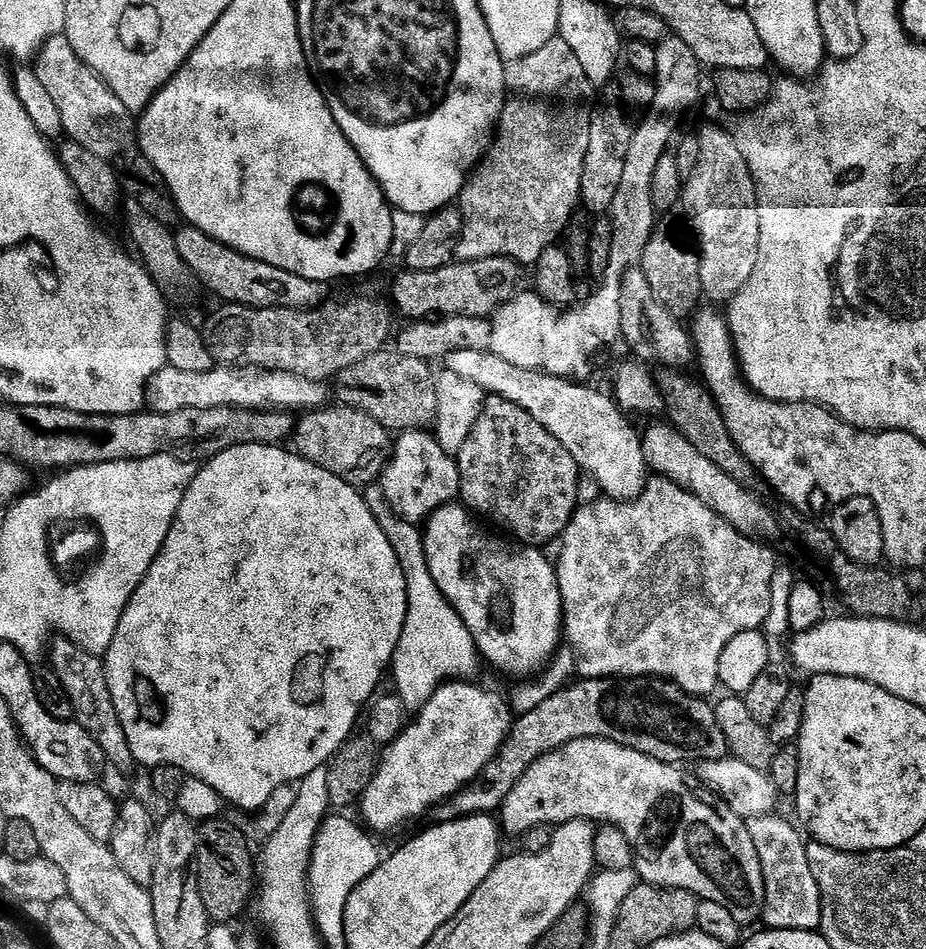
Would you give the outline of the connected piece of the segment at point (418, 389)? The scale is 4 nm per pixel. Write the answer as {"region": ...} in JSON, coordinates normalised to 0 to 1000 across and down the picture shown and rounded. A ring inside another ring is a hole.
{"region":[[[415,370],[403,371],[402,374],[391,377],[391,381],[369,390],[361,397],[363,417],[367,420],[364,423],[368,427],[395,435],[423,457],[457,452],[457,447],[461,443],[463,446],[469,438],[464,429],[463,385],[442,375],[433,375],[427,370]]]}

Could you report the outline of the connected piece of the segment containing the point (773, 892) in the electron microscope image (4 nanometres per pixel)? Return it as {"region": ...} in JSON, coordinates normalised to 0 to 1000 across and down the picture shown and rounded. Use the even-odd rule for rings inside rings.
{"region":[[[835,858],[816,860],[806,868],[806,885],[817,908],[821,909],[820,924],[825,929],[823,974],[826,979],[876,979],[879,974],[878,958],[877,961],[873,958],[873,952],[876,948],[878,952],[879,948],[879,933],[873,916],[870,885],[862,876],[861,869],[852,864],[846,864],[842,858]]]}

